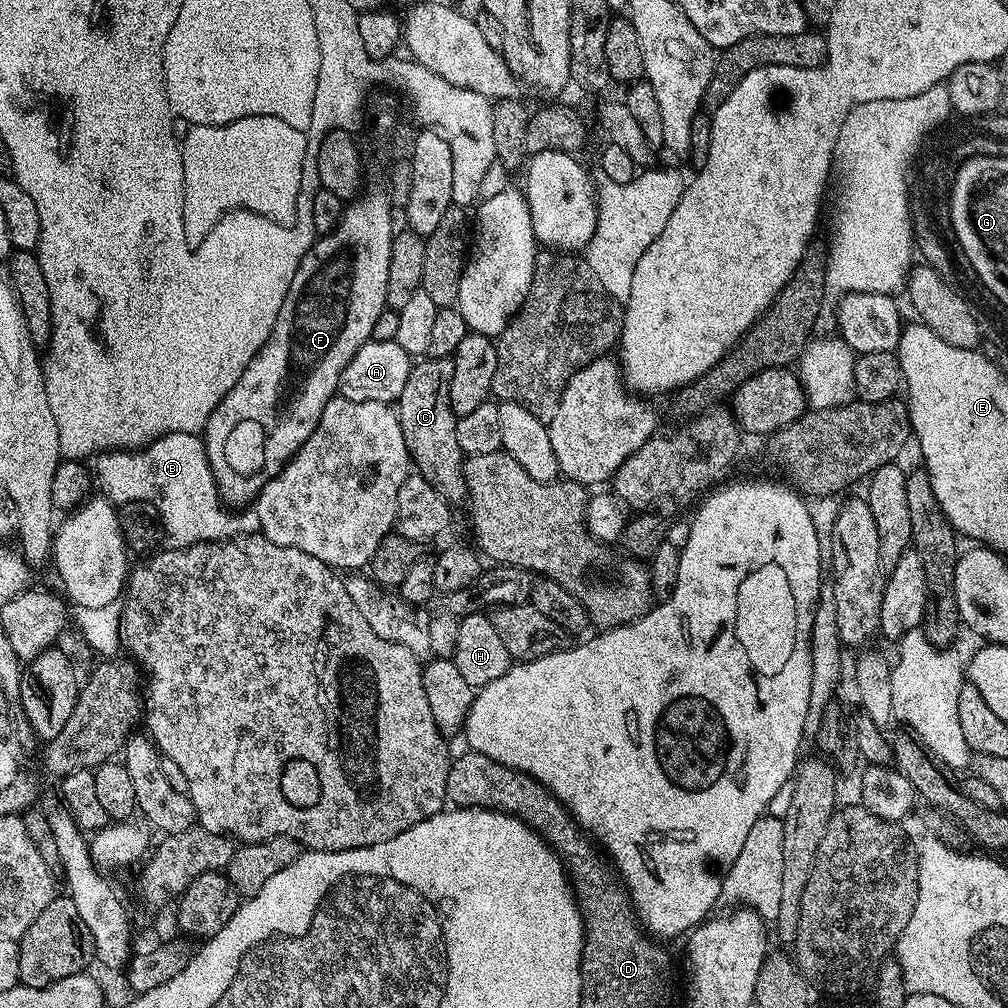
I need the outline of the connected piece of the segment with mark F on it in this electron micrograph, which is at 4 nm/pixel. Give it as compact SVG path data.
M361 191L343 209L343 217L336 227L332 229L332 232L321 235L313 243L311 250L304 255L298 270L294 274L294 282L290 282L286 302L282 302L282 310L278 310L278 318L274 322L274 330L268 336L268 340L260 347L258 354L250 362L250 366L246 366L246 370L242 374L242 378L238 378L234 390L230 390L230 394L226 394L226 398L222 398L222 402L218 402L214 414L210 414L202 433L202 439L206 446L210 470L216 479L220 498L225 504L229 506L251 505L255 501L257 494L266 486L266 482L270 482L284 469L284 465L292 459L292 455L304 445L306 438L310 438L310 434L314 434L314 430L322 418L322 410L326 410L326 402L330 402L332 397L337 395L340 375L346 368L347 363L354 358L354 354L357 354L363 344L372 339L374 322L378 319L378 314L382 314L386 307L386 277L390 275L390 246L394 235L392 204L388 201L387 194L389 195L389 193L384 192Z

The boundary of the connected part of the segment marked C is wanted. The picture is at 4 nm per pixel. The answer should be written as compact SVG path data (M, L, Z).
M428 356L421 360L424 360L421 364L413 363L398 401L402 438L406 438L408 455L415 471L425 476L443 494L449 505L456 506L466 496L466 455L458 446L455 433L458 417L450 406L450 378L454 378L454 362L451 356Z

